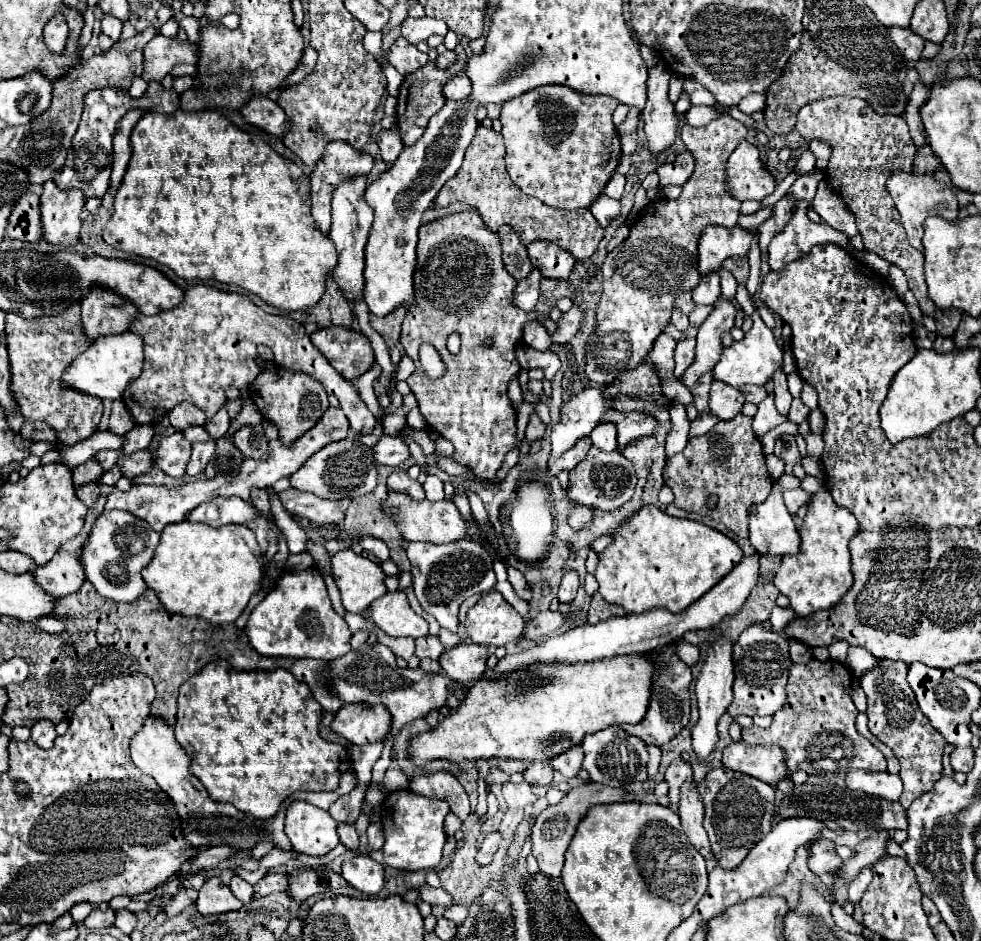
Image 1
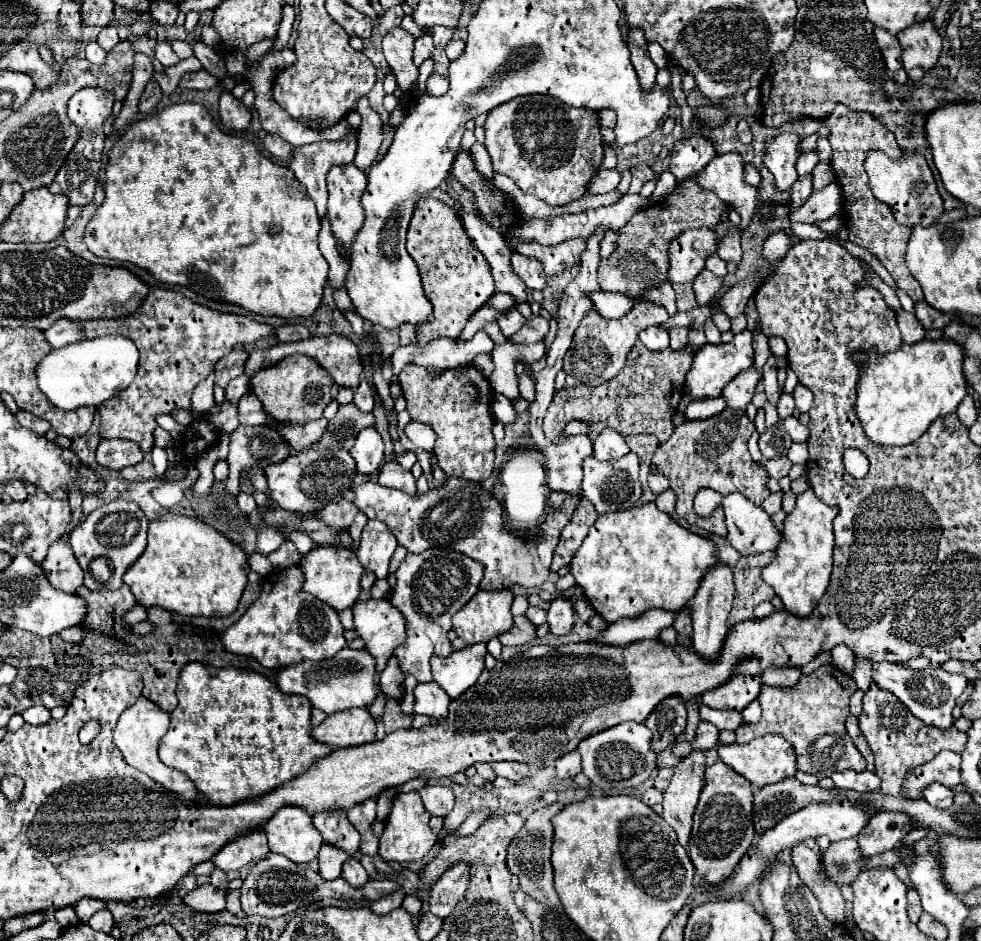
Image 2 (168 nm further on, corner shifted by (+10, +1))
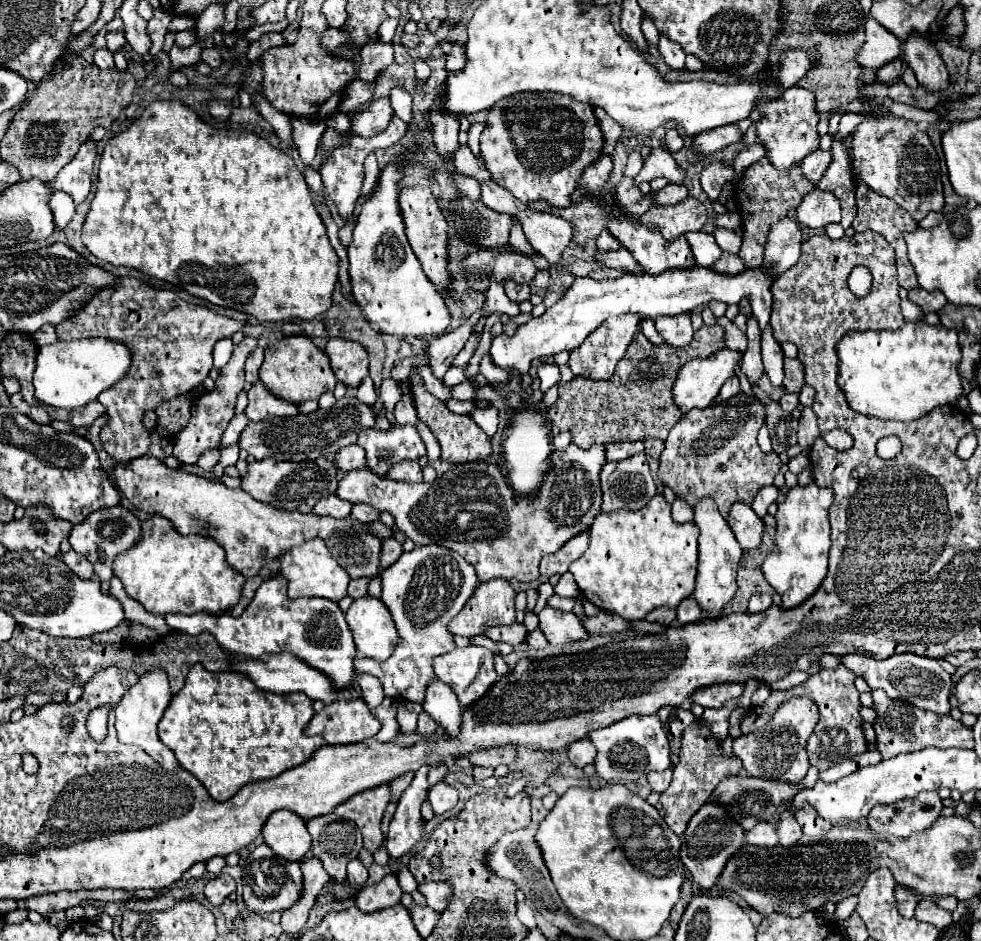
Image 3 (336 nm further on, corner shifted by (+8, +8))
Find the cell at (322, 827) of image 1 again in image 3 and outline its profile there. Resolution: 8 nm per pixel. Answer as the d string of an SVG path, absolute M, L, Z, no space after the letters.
M291 810L273 812L263 826L263 838L277 856L291 862L301 862L311 850L311 836L307 834L305 820Z

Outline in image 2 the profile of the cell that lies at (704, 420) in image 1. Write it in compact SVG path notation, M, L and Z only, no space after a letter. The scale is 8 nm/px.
M717 397L717 399L705 399L705 401L693 401L693 405L689 405L689 409L685 411L685 419L695 421L695 419L707 419L713 417L717 413L721 413L725 409L725 399Z

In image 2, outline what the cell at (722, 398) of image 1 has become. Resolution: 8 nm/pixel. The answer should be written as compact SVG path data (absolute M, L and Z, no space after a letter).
M751 365L751 369L739 373L739 375L725 387L723 397L727 399L727 407L745 409L747 403L751 401L753 393L755 393L755 387L757 387L759 379L761 379L761 375L759 375L759 371L755 369L755 365Z

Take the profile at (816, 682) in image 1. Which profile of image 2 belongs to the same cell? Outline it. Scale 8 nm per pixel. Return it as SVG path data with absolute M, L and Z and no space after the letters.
M831 663L819 667L811 675L801 675L795 687L777 689L765 685L761 687L759 693L763 715L759 723L741 725L735 731L737 743L747 743L759 735L777 733L795 747L795 753L799 757L803 755L803 773L811 773L823 779L843 769L863 771L865 759L859 753L859 749L853 745L845 729L845 719L849 717L849 699L855 691L857 691L857 683Z

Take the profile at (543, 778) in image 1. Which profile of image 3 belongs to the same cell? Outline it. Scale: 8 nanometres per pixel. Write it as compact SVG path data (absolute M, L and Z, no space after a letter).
M489 748L489 750L475 750L469 754L473 766L501 766L501 764L515 764L517 752L513 748Z

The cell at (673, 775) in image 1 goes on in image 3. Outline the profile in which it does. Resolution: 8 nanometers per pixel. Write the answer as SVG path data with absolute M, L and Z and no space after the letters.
M667 768L663 772L651 772L647 776L647 780L649 780L649 784L651 784L651 788L655 792L663 792L671 784L671 778L673 778L673 770L671 768Z

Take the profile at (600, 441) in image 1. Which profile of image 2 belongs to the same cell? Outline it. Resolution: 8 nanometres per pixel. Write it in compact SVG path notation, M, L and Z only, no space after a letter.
M605 429L601 433L601 437L597 437L597 441L593 441L593 455L599 461L613 461L613 459L621 459L623 455L629 453L629 447L625 443L625 437L619 435L613 429Z

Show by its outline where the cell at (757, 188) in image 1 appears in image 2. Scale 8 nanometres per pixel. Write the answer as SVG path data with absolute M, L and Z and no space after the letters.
M739 153L717 155L695 177L697 185L713 191L721 201L735 207L741 215L741 227L751 223L757 207L757 189L743 181L743 159Z

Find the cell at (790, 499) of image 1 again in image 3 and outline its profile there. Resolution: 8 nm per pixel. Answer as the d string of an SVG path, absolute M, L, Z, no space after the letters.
M767 486L767 488L759 490L759 494L755 496L751 508L753 508L761 518L763 518L763 516L767 514L769 504L773 504L773 502L777 500L777 496L779 496L779 488L775 488L775 486Z

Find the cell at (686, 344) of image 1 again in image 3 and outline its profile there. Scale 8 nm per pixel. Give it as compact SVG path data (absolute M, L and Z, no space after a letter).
M679 314L677 318L655 318L659 334L671 346L687 346L693 336L689 314Z

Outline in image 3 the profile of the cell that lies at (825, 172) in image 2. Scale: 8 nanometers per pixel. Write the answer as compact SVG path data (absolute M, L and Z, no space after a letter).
M837 138L833 140L831 156L833 156L831 166L827 168L827 172L824 173L817 186L822 190L829 190L839 199L842 217L840 224L846 230L851 227L857 214L857 204L851 160L843 144Z

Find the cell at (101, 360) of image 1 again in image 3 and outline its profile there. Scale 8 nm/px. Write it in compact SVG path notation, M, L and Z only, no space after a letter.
M83 338L83 340L59 340L49 346L41 346L35 360L35 398L55 408L79 408L95 400L103 390L115 386L131 366L131 350L123 342L109 338Z

